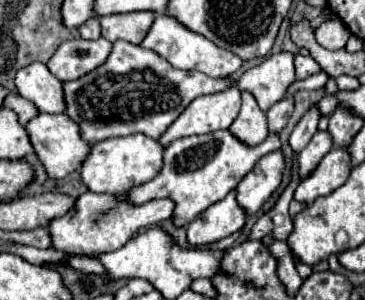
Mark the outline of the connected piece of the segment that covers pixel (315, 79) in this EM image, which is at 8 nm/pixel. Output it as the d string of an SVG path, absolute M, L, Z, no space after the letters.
M320 71L320 73L312 75L312 77L304 79L304 81L298 81L298 83L294 83L292 87L288 87L288 93L292 95L292 93L294 93L294 91L298 91L298 89L324 89L328 79L330 79L330 77L328 77L324 71Z

